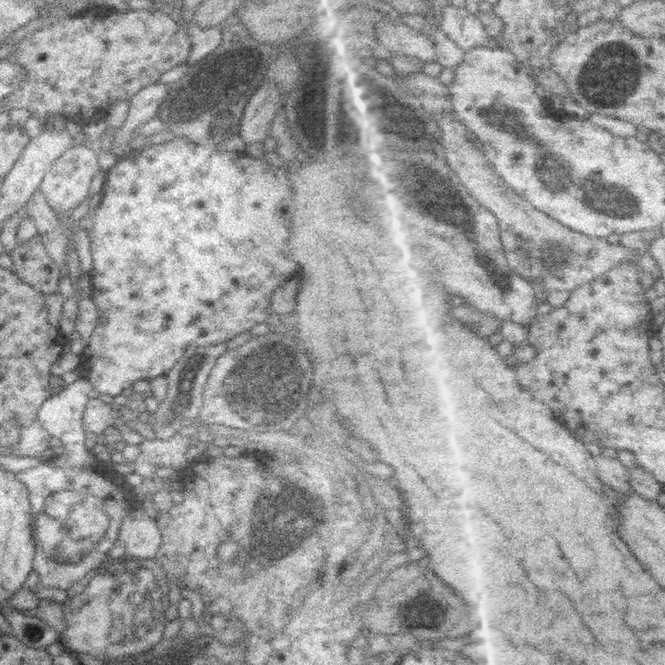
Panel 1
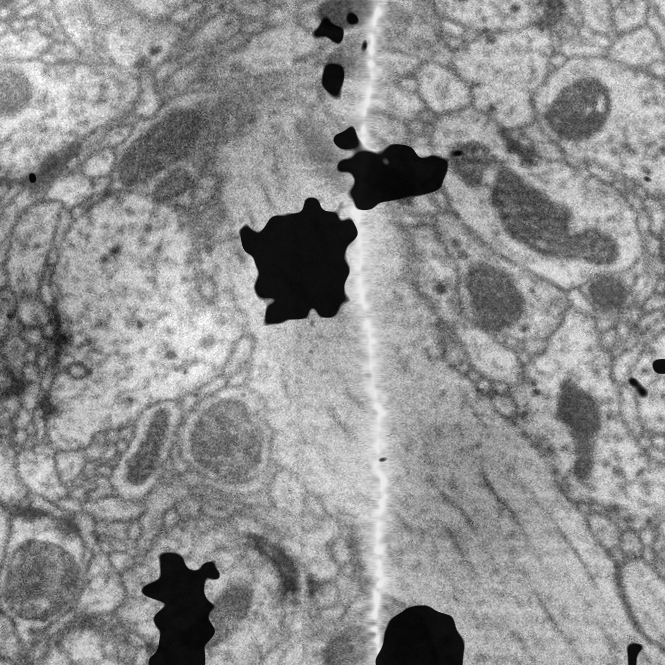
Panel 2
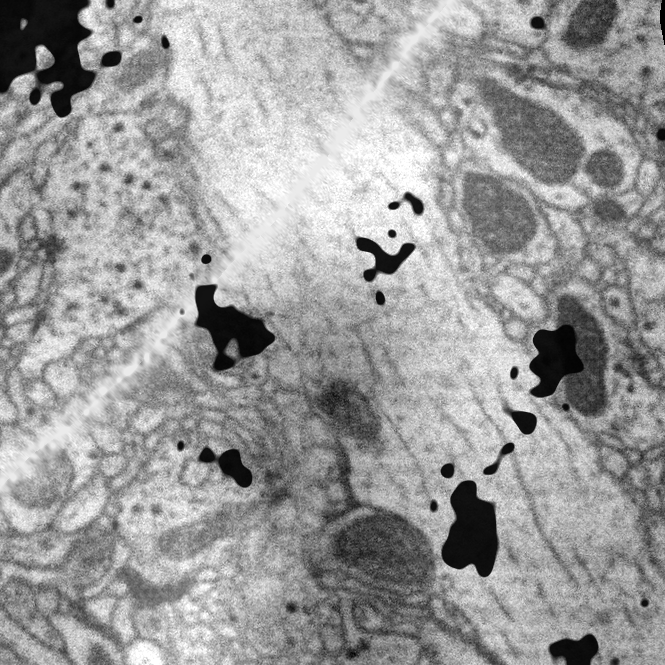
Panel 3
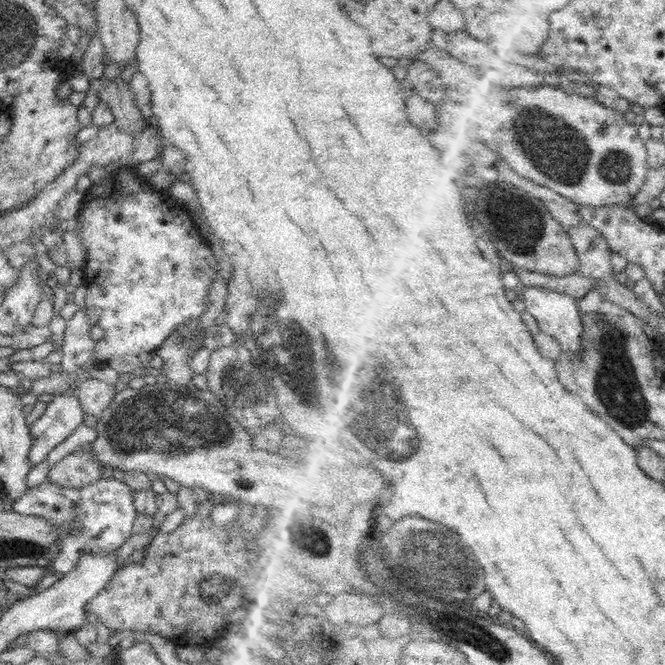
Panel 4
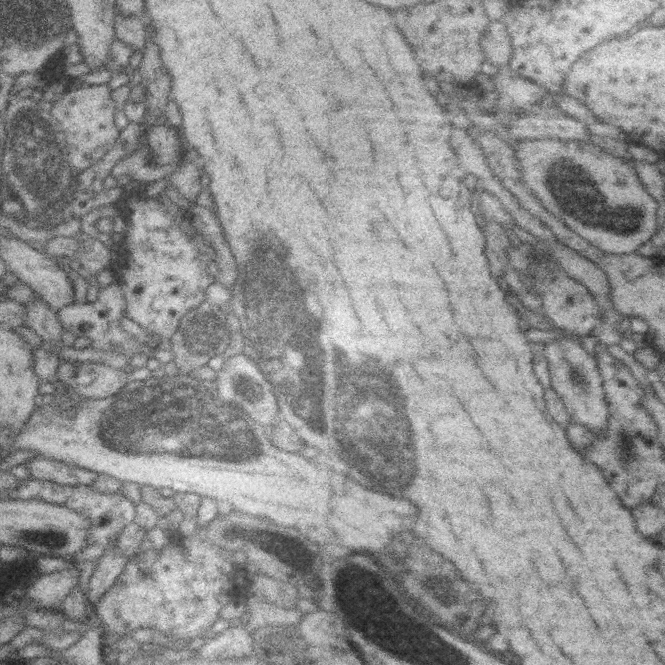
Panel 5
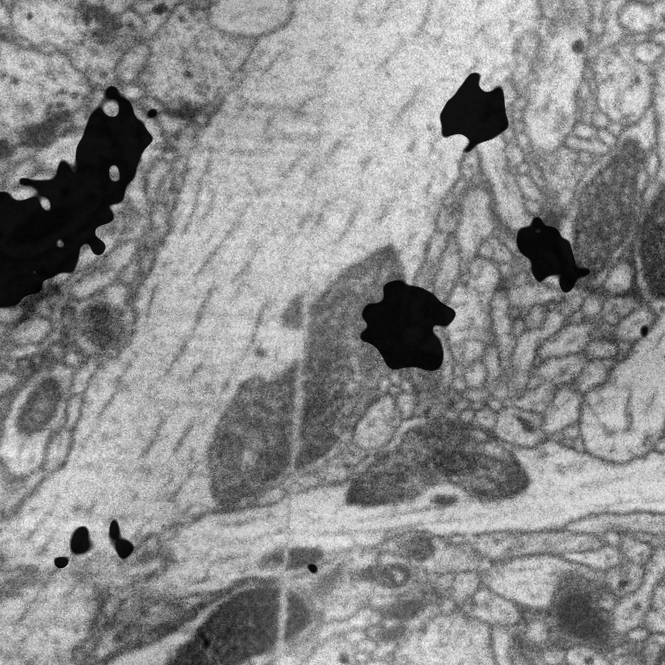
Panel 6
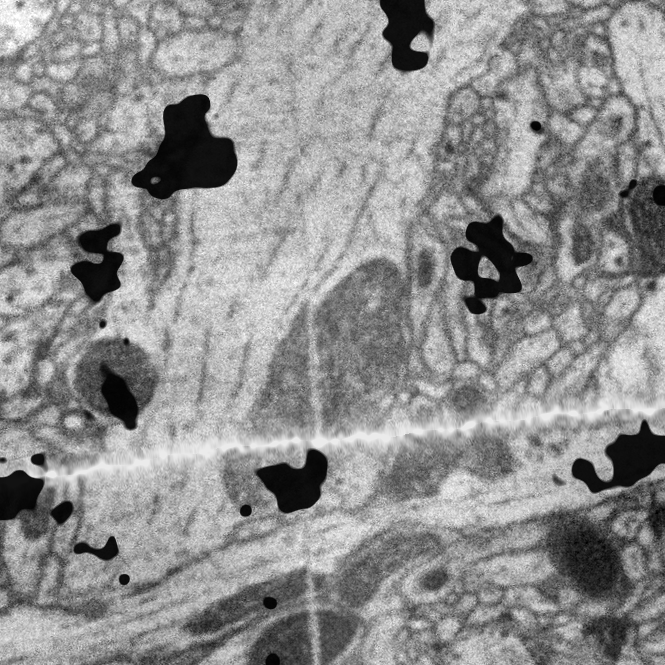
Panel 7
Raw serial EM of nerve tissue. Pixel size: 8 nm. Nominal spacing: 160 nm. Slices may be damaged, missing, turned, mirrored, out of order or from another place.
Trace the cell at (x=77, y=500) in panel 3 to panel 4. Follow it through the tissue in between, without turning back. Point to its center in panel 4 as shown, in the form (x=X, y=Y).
(x=60, y=608)

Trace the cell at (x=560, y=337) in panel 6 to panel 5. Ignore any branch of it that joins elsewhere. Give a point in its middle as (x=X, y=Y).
(x=24, y=265)

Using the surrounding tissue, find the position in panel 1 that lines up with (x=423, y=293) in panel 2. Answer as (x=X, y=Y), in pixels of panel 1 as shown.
(x=452, y=244)

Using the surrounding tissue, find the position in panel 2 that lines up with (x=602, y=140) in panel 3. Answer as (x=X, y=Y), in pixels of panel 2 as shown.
(x=598, y=219)

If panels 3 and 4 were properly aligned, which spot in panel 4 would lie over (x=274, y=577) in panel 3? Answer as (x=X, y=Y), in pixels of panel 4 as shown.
(x=316, y=597)

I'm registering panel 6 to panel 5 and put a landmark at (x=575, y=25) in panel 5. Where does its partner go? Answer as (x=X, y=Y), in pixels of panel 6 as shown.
(x=80, y=40)

